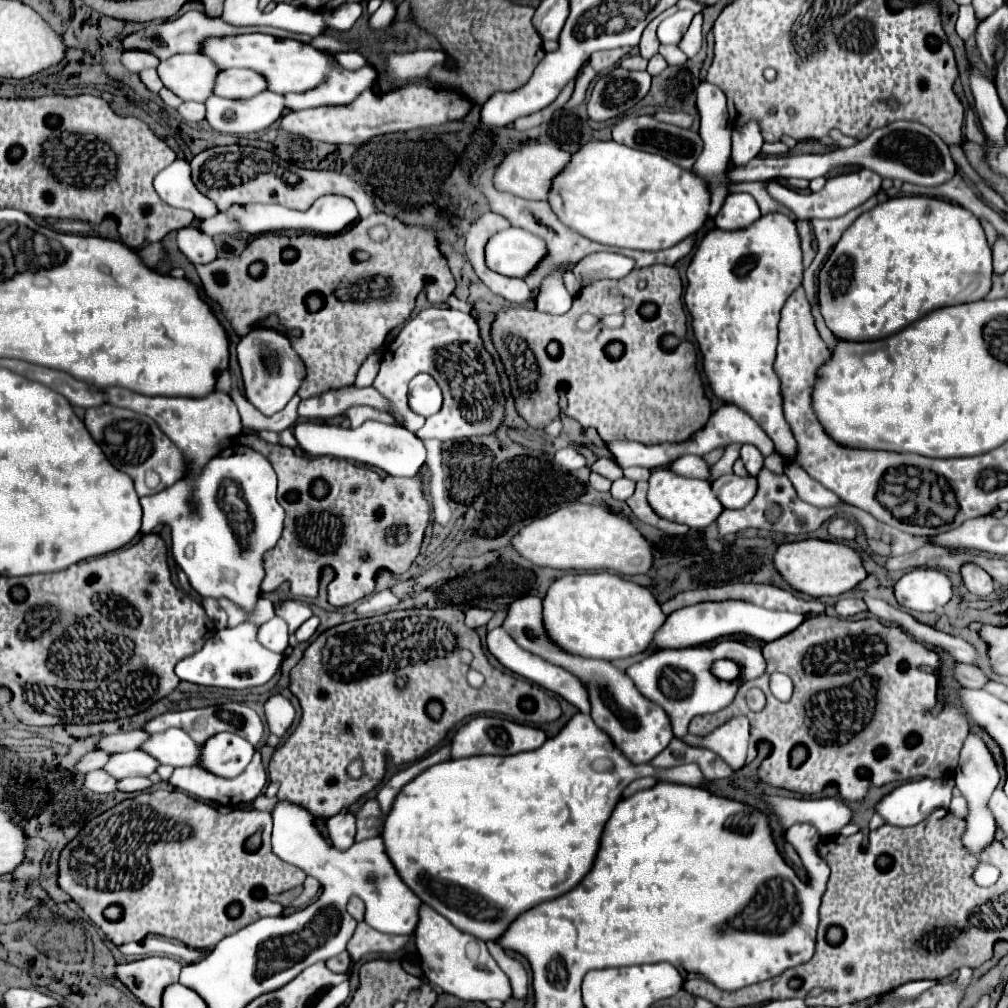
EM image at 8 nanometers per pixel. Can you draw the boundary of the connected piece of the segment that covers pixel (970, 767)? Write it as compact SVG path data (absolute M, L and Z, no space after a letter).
M970 734L964 742L964 748L960 752L960 762L958 762L958 768L956 768L956 776L954 776L954 782L958 786L958 790L962 792L962 796L966 798L966 804L968 804L968 815L966 817L966 830L962 834L962 844L964 848L972 854L972 856L980 856L982 850L986 850L992 842L994 842L994 834L996 834L997 825L994 816L988 808L988 801L994 788L998 786L1000 782L1000 772L986 748L986 744Z

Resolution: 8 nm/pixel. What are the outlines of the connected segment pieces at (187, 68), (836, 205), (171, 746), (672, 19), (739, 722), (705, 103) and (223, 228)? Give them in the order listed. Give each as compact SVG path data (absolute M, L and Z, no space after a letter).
M176 54L158 64L162 84L184 102L204 102L206 96L212 96L216 74L218 68L202 54Z
M858 170L858 172L850 172L850 174L840 174L840 176L834 176L834 178L828 178L826 180L826 186L816 192L816 194L798 194L798 192L792 192L790 188L778 184L776 180L766 180L766 190L768 194L778 200L780 204L784 204L788 210L794 212L796 220L812 220L812 218L840 218L844 216L846 212L850 212L852 208L864 204L870 196L874 196L880 188L880 182L882 178L872 172L872 170Z
M168 728L166 732L152 734L140 750L156 758L160 764L170 764L174 768L192 764L192 740L180 728Z
M678 10L676 14L668 16L658 26L658 40L662 44L678 44L690 26L690 20L694 18L692 10Z
M740 716L722 724L722 728L716 728L706 738L690 736L688 744L702 744L704 748L718 754L732 769L740 769L745 765L749 736L748 720Z
M702 82L696 90L696 106L698 106L698 112L700 112L700 136L704 140L704 152L700 154L700 158L696 160L692 172L706 180L706 186L710 188L710 206L708 206L708 218L714 218L720 208L724 206L728 194L730 194L730 180L728 180L728 174L726 174L726 168L730 168L730 152L732 152L732 144L730 144L730 136L732 136L732 128L730 128L730 122L728 122L728 110L726 110L726 96L724 92L710 84L710 82Z
M216 214L212 218L200 220L198 228L204 234L208 234L208 236L216 236L216 234L222 234L222 232L226 232L226 234L240 234L240 228L226 214Z

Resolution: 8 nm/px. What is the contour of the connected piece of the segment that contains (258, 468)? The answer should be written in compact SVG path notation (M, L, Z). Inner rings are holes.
M250 448L222 450L216 458L210 460L210 464L206 464L206 468L196 480L180 480L178 484L158 494L140 498L140 504L143 512L140 532L148 534L159 524L168 524L172 528L176 562L180 562L180 568L190 580L190 586L200 596L226 596L248 612L254 608L260 594L260 582L264 578L262 556L278 542L284 520L284 510L277 500L277 475L272 464L268 464L262 454ZM192 498L198 506L196 514L192 514L188 506L188 500Z

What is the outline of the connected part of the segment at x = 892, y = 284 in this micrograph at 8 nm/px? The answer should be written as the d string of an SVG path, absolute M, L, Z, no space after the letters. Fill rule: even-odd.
M900 196L900 198L891 198L884 202L884 204L878 204L878 206L872 208L870 212L862 214L844 234L842 234L842 240L834 246L832 254L828 256L824 268L820 270L818 274L818 302L820 302L820 312L826 320L826 326L832 330L832 334L836 338L842 338L842 340L854 340L854 342L866 342L866 340L878 340L878 338L886 338L902 328L906 328L908 324L912 324L914 320L922 318L924 314L936 310L936 308L942 308L942 306L954 306L954 304L966 304L966 302L976 302L976 300L982 300L990 288L992 288L992 254L990 254L990 248L988 248L988 242L986 242L986 234L978 222L978 218L968 212L966 208L958 206L958 204L950 204L946 200L938 200L938 198L926 198L926 196ZM832 286L846 286L844 292L836 292L832 290Z

